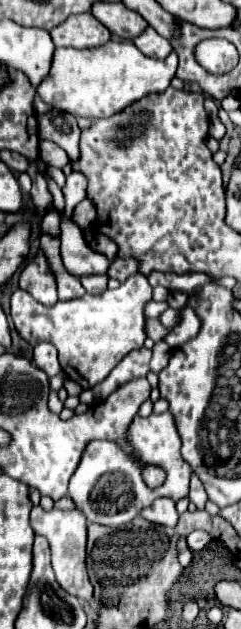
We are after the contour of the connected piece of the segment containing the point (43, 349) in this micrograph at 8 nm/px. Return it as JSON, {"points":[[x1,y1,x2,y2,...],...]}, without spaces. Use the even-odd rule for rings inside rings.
{"points":[[39,343,33,349,33,361,39,369,47,371,49,377,55,377,57,373,61,373,61,365,57,359,57,349,51,343]]}

